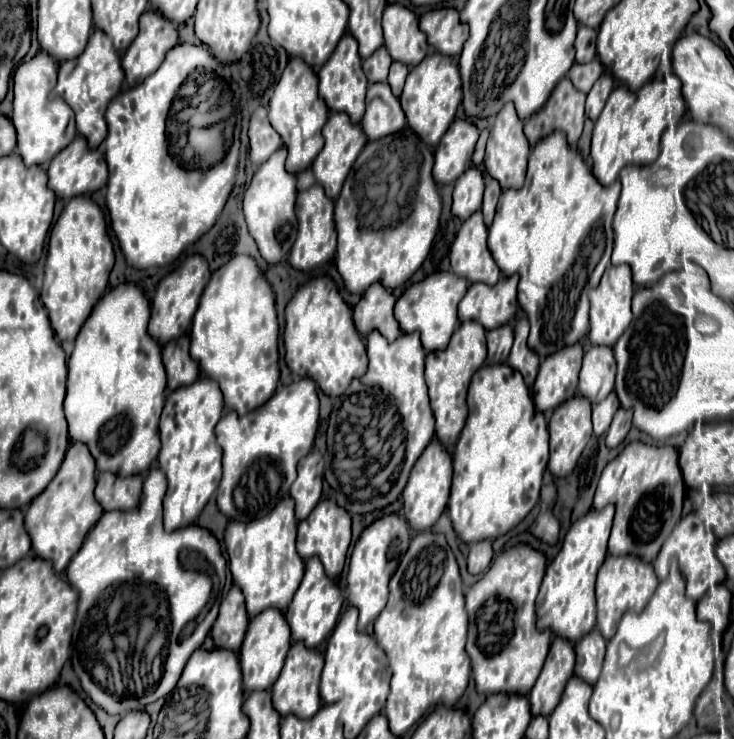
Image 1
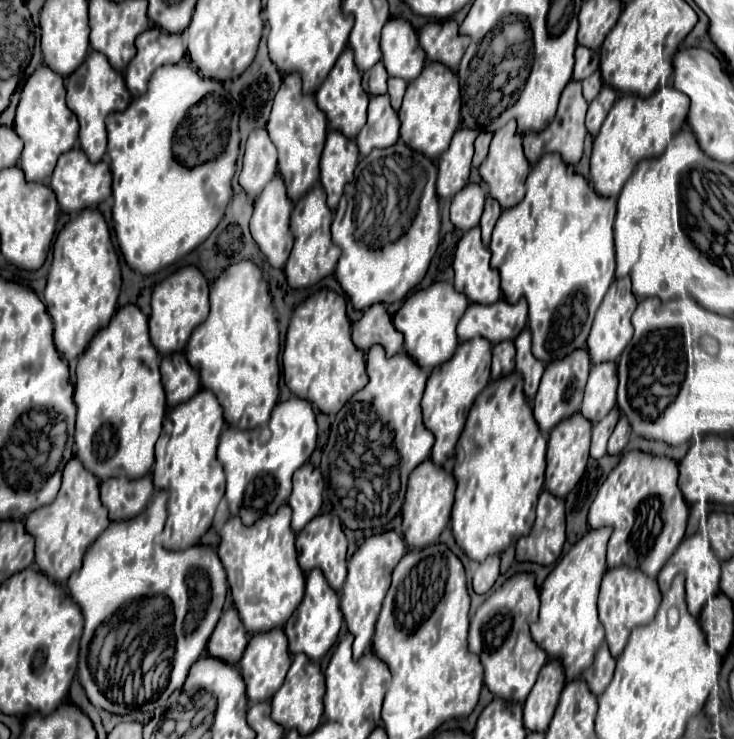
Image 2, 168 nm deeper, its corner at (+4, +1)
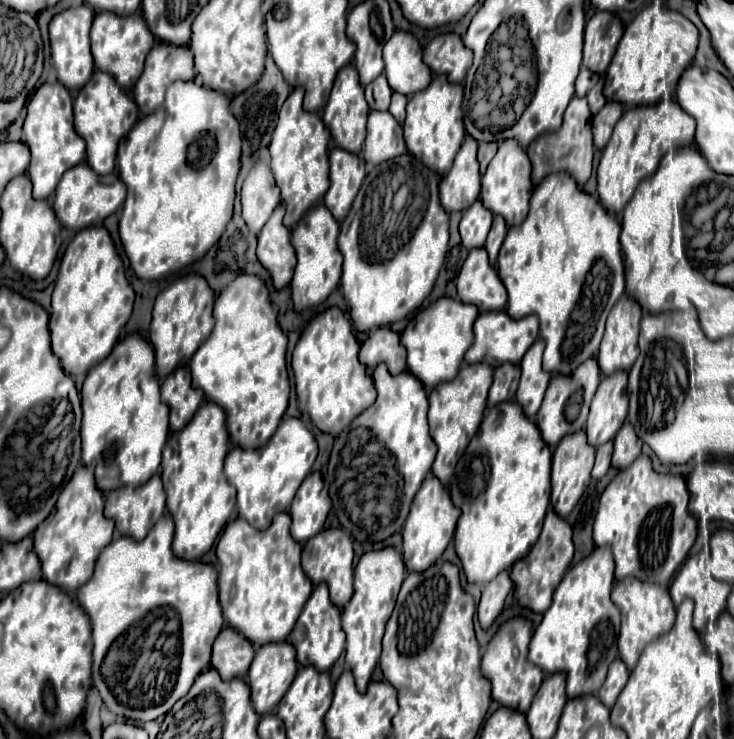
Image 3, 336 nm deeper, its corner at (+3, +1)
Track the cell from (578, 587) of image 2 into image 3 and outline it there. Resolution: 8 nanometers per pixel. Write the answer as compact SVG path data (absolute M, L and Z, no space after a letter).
M594 549L594 553L590 557L582 559L578 565L570 567L570 573L566 573L566 577L558 583L558 587L552 593L552 605L544 613L540 625L536 627L536 631L532 635L528 661L538 665L548 675L564 671L568 699L594 695L604 685L610 663L618 657L616 641L618 641L618 633L620 633L620 611L610 601L612 587L614 587L614 559L610 557L610 549Z

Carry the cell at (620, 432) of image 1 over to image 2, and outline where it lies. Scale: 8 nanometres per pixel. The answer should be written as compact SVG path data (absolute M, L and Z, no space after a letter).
M621 415L619 423L615 425L615 429L613 429L611 437L609 437L607 453L609 453L609 455L617 455L617 453L621 453L621 449L623 449L623 447L627 445L627 441L629 441L629 435L631 435L631 425L629 425L627 417Z

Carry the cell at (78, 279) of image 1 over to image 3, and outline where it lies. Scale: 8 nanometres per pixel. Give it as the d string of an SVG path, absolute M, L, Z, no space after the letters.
M90 227L78 233L60 263L60 273L54 283L52 293L52 315L50 315L50 333L52 333L52 351L60 359L62 369L72 377L84 377L92 365L104 361L114 345L120 339L124 325L128 323L134 307L134 291L128 285L122 269L122 261L116 253L116 247L104 227Z

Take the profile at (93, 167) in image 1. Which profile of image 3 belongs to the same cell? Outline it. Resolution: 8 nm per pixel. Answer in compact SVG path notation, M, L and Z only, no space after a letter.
M82 163L70 169L70 173L66 173L66 177L62 177L62 181L58 183L58 193L54 195L54 213L62 227L82 231L86 227L100 225L106 217L116 213L116 209L120 209L124 201L126 201L126 187L122 185L116 173L102 177L94 173L86 163Z

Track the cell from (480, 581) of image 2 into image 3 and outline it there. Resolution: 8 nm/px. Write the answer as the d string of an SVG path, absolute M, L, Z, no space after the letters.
M500 573L494 581L486 583L480 605L478 605L478 619L480 619L480 627L484 631L488 631L494 621L498 619L498 615L504 609L504 601L508 597L508 593L512 591L512 579L510 573Z

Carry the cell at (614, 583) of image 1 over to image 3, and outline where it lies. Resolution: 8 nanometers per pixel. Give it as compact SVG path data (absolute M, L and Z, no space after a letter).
M626 577L626 581L618 581L612 589L612 601L622 611L622 629L620 629L620 639L618 639L620 659L632 671L636 667L644 647L674 627L676 607L670 599L666 585L638 581L636 577Z

